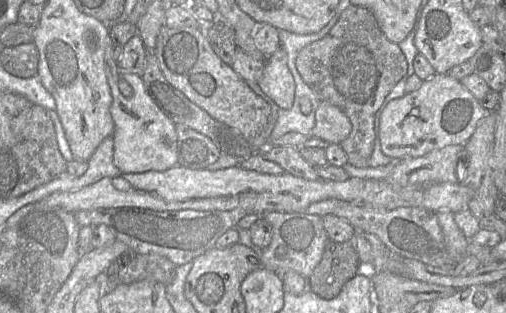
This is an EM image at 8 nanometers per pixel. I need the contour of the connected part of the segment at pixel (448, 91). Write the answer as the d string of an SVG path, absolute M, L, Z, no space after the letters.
M436 73L423 80L419 89L390 101L383 109L379 122L381 150L397 161L423 156L449 145L463 145L486 114L487 111L459 80L450 74Z

